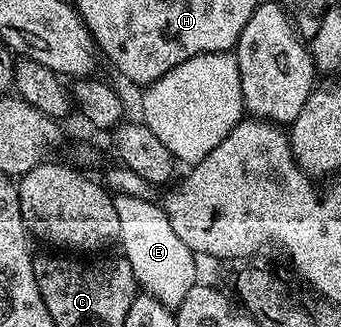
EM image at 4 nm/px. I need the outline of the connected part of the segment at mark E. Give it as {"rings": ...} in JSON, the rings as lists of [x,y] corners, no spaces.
{"rings":[[[115,197],[117,219],[121,219],[121,231],[118,244],[123,245],[122,256],[127,258],[133,267],[138,288],[157,299],[164,307],[172,311],[178,309],[181,299],[189,295],[191,288],[197,283],[195,277],[199,269],[195,266],[196,254],[191,252],[181,238],[173,231],[169,219],[165,215],[162,204],[146,201],[143,197]]]}

